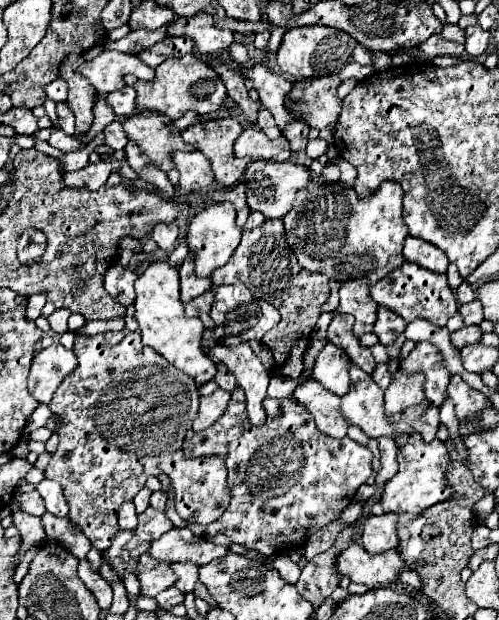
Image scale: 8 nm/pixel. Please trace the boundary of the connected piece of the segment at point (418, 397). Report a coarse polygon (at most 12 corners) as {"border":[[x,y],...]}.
{"border":[[396,373],[386,389],[386,415],[424,401],[422,375]]}

